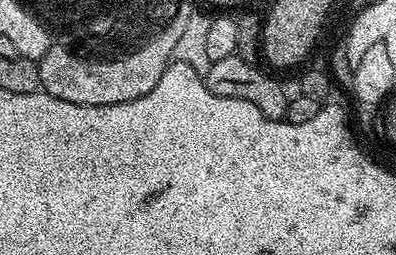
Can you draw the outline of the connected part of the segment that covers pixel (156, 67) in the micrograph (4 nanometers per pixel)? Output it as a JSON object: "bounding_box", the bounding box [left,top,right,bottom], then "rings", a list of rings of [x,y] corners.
{"bounding_box":[37,26,182,105],"rings":[[[168,26],[166,30],[160,32],[159,49],[155,51],[151,49],[151,53],[139,53],[129,60],[117,62],[117,67],[99,67],[99,65],[88,65],[79,60],[61,59],[61,55],[65,55],[65,50],[54,49],[51,46],[47,55],[41,57],[37,66],[41,89],[55,99],[80,105],[118,105],[127,103],[131,99],[139,99],[157,86],[163,71],[170,61],[174,60],[175,43],[179,43],[181,33],[182,31],[179,31],[177,27]]]}

